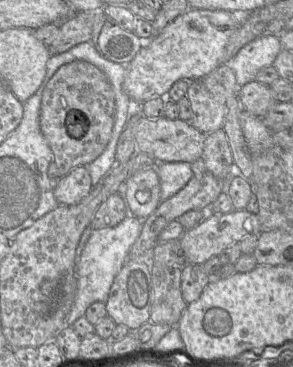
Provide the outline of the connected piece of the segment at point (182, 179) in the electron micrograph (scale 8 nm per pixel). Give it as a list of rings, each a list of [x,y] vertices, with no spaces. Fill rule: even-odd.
[[[187,162],[157,163],[155,170],[160,180],[161,202],[174,196],[194,177]]]

